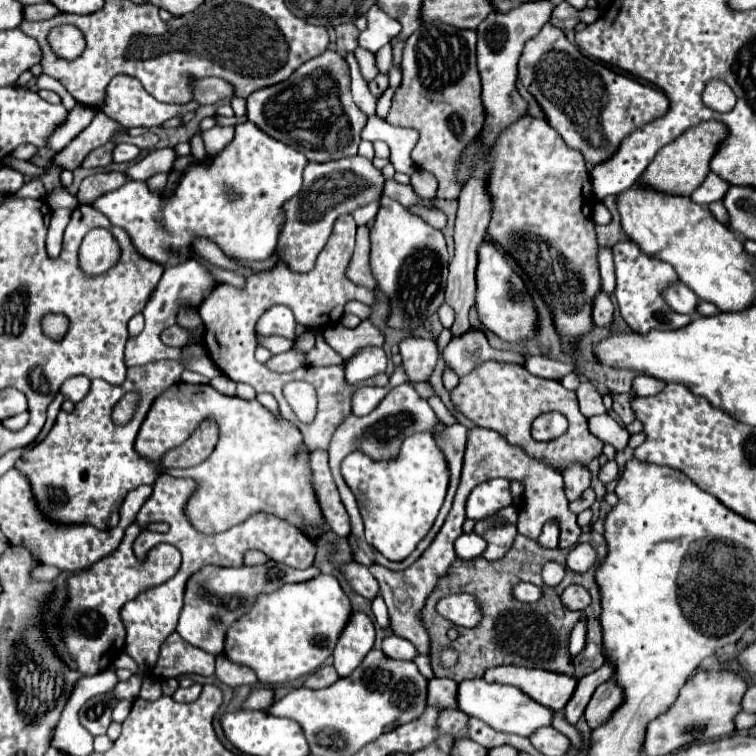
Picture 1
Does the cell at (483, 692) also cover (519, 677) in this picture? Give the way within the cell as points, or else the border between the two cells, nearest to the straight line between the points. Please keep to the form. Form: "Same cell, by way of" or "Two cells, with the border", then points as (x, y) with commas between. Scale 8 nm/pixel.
Two cells, with the border (482, 678), (488, 683), (503, 683), (520, 688), (522, 693), (531, 697), (536, 703), (548, 707), (553, 712)

